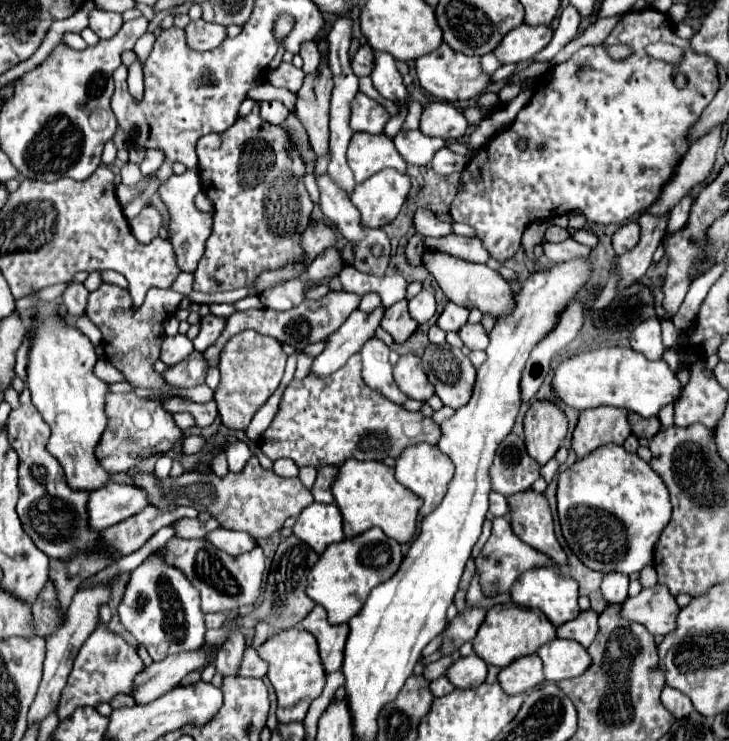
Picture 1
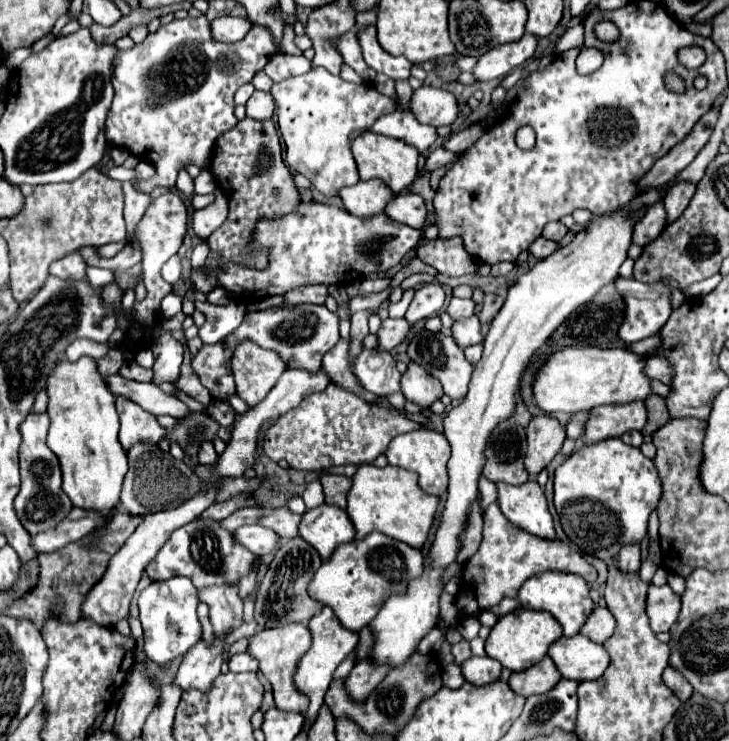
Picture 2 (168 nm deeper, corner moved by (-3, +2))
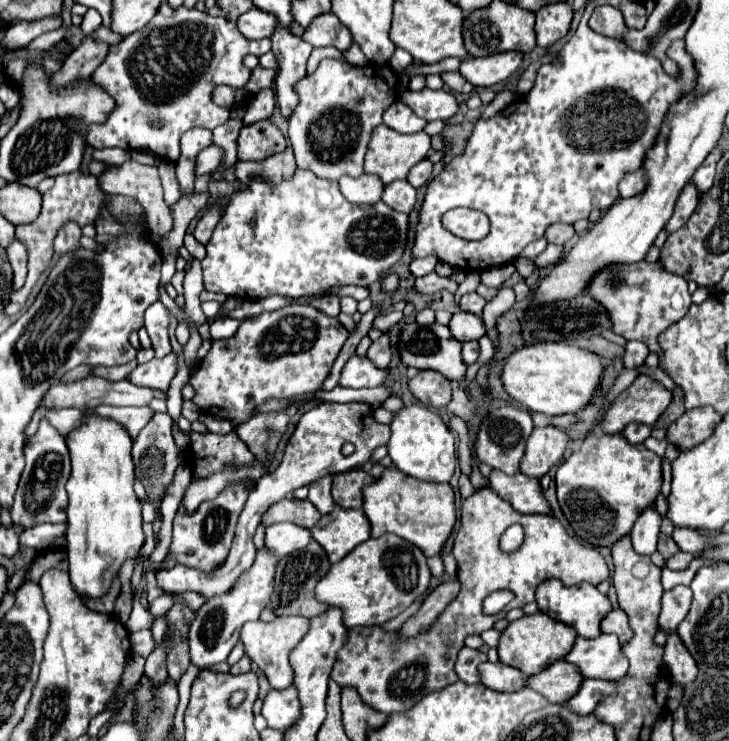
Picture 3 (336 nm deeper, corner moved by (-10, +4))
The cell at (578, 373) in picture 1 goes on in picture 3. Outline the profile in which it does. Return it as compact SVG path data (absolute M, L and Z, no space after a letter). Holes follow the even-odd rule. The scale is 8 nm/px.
M536 343L512 353L504 365L504 389L530 411L546 413L550 417L576 413L580 407L592 403L592 395L600 391L606 363L598 353L580 349L569 343Z

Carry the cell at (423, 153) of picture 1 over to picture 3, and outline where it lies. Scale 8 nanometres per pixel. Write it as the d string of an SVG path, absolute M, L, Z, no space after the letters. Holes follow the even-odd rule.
M396 101L388 107L388 111L384 113L384 123L398 131L398 133L420 133L424 131L424 127L428 125L428 121L420 119L406 103Z

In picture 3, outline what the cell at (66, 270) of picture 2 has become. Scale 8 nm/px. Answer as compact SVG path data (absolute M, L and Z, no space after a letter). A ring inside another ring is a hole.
M68 223L66 227L62 227L62 231L58 233L56 241L54 241L54 251L58 255L66 255L66 253L76 253L80 249L80 237L82 231L80 227L76 227L76 223Z

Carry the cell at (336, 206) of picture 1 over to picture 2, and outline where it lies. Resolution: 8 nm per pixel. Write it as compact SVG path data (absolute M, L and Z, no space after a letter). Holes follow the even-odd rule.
M321 67L275 83L271 95L277 105L281 137L287 143L285 161L289 169L305 175L325 197L333 197L337 195L337 189L359 181L355 159L343 159L345 155L351 155L349 135L353 131L369 129L381 115L395 111L395 101L379 93L373 83L347 83Z

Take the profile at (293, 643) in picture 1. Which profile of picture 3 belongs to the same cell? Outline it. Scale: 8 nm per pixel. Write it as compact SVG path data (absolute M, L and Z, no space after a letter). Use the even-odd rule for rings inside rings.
M276 617L270 623L262 623L262 621L252 621L246 623L240 631L240 641L246 647L246 655L266 673L272 689L284 689L292 685L294 679L294 671L288 663L290 651L300 643L300 639L304 639L304 635L308 633L310 621L304 617Z

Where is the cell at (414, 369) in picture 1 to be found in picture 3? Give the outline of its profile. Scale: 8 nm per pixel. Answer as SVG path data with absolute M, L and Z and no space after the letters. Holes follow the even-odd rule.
M428 369L418 371L418 375L408 381L408 387L410 387L412 395L418 401L422 401L426 407L442 409L450 403L452 385L450 385L448 379L444 379L436 371L428 371Z

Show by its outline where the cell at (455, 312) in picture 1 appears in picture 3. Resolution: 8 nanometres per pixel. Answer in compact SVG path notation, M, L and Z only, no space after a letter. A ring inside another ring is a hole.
M466 293L466 295L462 295L462 299L460 299L460 309L462 309L462 311L468 311L468 313L480 315L482 309L484 309L484 305L486 305L486 299L480 297L478 293Z

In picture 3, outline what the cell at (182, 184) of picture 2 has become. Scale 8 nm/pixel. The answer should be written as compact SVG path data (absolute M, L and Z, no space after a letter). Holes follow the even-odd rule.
M214 145L206 147L204 151L200 151L198 157L196 157L196 167L194 167L196 175L200 177L202 173L216 171L220 167L220 157L222 157L222 151L218 147L214 147Z

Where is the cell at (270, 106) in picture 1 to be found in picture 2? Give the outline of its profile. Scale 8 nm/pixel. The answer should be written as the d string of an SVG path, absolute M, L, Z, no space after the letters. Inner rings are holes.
M255 91L247 101L247 117L251 119L271 119L275 113L275 101L265 91Z

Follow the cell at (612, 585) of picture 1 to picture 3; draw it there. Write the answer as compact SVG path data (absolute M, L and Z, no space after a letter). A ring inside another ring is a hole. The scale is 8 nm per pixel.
M654 505L644 509L640 519L636 521L630 539L632 539L632 547L638 555L652 555L656 551L656 543L658 543L658 535L660 535L660 521L662 517L656 513Z

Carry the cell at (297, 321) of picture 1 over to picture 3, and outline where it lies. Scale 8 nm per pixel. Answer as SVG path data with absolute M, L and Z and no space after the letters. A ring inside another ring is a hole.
M288 305L284 309L264 311L258 317L242 321L230 339L212 341L212 349L190 379L196 391L192 401L204 413L216 415L218 411L220 417L242 423L268 397L284 399L320 389L346 337L348 331L336 317L328 317L310 305Z

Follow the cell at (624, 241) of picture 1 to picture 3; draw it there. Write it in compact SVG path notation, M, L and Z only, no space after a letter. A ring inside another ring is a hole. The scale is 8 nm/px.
M688 183L688 185L684 187L684 191L680 191L678 201L676 201L676 207L674 207L674 213L672 213L672 219L666 223L664 231L666 231L666 233L678 231L678 229L688 221L688 217L692 215L692 211L696 209L698 199L700 199L700 195L698 195L696 187Z

